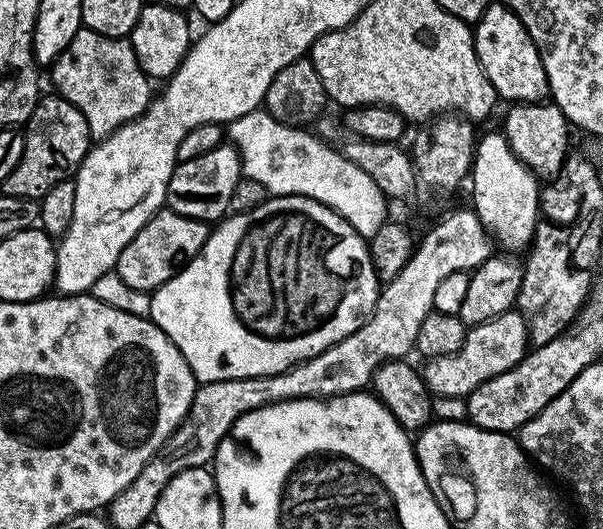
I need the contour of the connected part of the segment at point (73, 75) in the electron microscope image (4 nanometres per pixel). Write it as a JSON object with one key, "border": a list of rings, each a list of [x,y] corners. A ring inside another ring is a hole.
{"border":[[[82,26],[81,30],[75,33],[75,37],[71,37],[71,45],[67,45],[67,49],[63,49],[63,53],[59,53],[57,60],[51,64],[51,71],[53,83],[57,86],[54,87],[56,94],[71,101],[71,105],[78,107],[83,117],[87,117],[89,134],[97,141],[107,138],[111,133],[115,133],[115,129],[127,125],[133,119],[138,119],[151,102],[151,94],[149,95],[151,80],[139,65],[135,49],[128,38],[103,37],[103,33],[95,33]]]}

